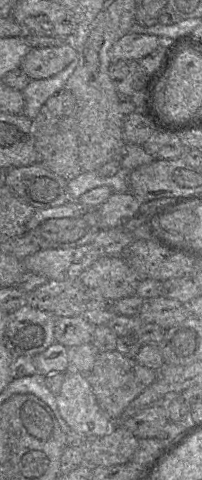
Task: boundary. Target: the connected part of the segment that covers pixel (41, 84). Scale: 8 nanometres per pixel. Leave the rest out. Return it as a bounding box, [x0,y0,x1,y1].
[22,57,78,120]

